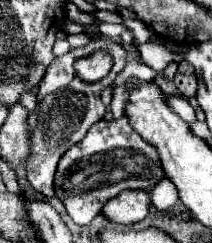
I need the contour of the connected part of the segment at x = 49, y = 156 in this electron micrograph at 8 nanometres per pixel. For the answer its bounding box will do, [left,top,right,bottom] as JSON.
[27,36,125,196]

